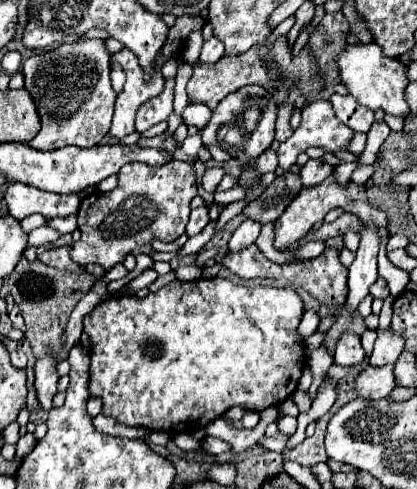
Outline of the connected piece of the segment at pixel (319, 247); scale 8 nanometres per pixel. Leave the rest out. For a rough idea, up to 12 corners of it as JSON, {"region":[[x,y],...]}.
{"region":[[310,241],[298,249],[298,261],[314,259],[326,249],[326,241]]}

